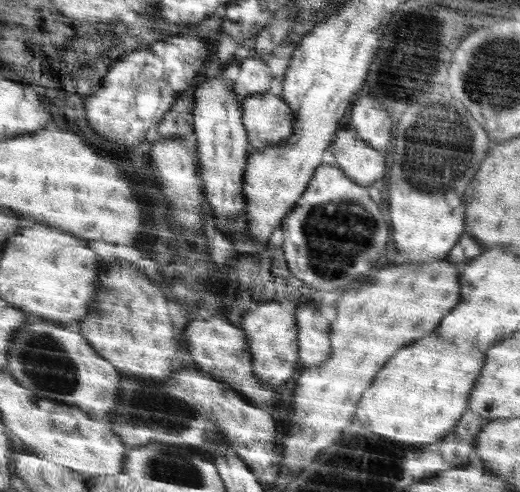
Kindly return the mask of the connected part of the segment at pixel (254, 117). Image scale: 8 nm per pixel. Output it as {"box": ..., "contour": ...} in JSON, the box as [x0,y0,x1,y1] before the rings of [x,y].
{"box":[241,93,294,149],"contour":[[[270,93],[249,95],[241,101],[241,112],[250,147],[254,149],[278,146],[294,133],[294,110],[281,96]]]}

